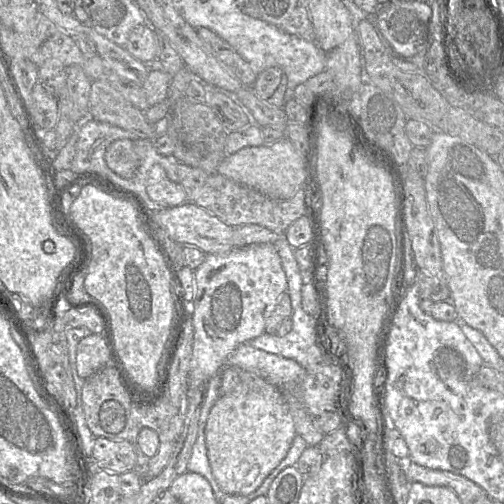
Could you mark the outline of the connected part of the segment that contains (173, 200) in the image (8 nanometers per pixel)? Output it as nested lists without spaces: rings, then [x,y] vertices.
[[[158,164],[153,165],[148,173],[146,191],[148,196],[161,206],[175,207],[187,202],[182,185],[172,182]]]

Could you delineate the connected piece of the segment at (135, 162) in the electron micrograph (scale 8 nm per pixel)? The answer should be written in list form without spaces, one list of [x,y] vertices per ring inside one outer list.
[[[121,139],[114,141],[106,150],[105,161],[108,167],[125,179],[135,177],[142,157],[135,151],[135,140]]]

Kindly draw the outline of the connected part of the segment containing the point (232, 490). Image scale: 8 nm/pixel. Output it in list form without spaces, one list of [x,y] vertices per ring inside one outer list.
[[[261,377],[241,383],[213,406],[205,428],[207,455],[213,476],[228,495],[246,496],[286,457],[297,435],[283,392]]]

